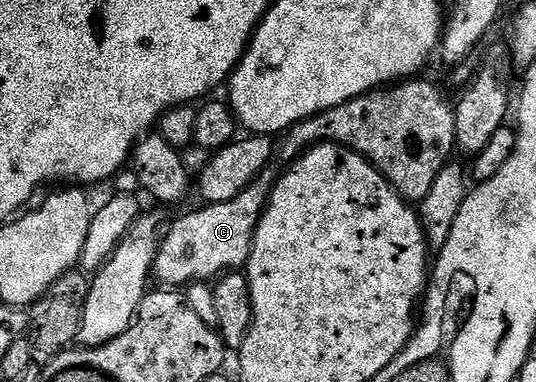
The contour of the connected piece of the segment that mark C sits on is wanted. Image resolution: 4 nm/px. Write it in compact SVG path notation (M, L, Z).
M408 79L403 83L393 84L387 91L364 93L353 101L330 107L316 117L308 117L297 125L291 125L273 148L272 159L267 167L237 197L217 205L205 204L204 209L196 209L193 213L178 218L169 229L167 226L160 250L156 252L155 280L160 280L159 284L164 287L187 287L193 283L212 283L225 273L243 270L250 259L256 228L274 191L276 180L313 145L331 143L352 149L366 158L394 186L399 197L409 203L426 199L430 187L434 187L434 179L438 179L438 171L449 164L451 157L448 156L456 149L456 111L453 102L444 98L444 93L438 86L420 80Z

